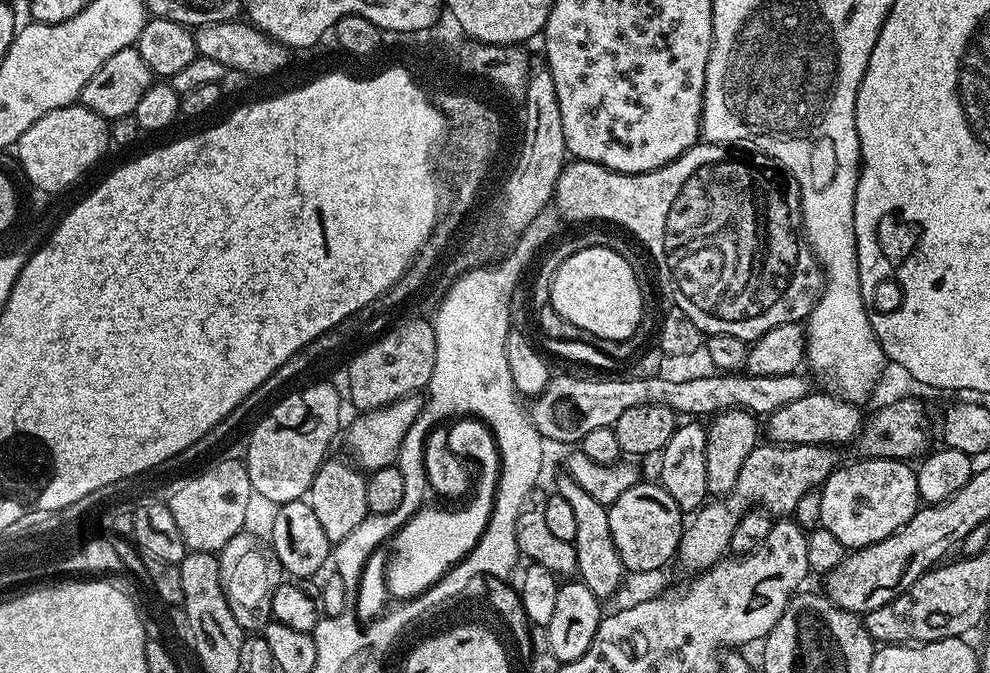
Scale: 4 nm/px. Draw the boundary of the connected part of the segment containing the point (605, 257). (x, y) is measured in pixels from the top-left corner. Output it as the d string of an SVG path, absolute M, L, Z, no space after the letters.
M602 247L579 250L562 261L553 274L550 303L566 321L588 330L596 338L629 339L636 334L646 311L646 299L640 293L631 264L621 254Z

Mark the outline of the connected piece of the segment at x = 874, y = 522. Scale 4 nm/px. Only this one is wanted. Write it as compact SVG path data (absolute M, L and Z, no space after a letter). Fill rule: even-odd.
M856 458L853 464L837 467L828 475L821 492L819 527L830 530L846 550L865 548L882 538L890 538L910 518L914 518L922 501L918 494L916 469L902 460Z

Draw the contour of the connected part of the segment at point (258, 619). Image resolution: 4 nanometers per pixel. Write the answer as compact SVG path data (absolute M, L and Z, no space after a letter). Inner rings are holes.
M245 532L232 538L218 555L220 577L235 621L245 633L263 631L271 621L272 594L284 578L280 560L265 539Z

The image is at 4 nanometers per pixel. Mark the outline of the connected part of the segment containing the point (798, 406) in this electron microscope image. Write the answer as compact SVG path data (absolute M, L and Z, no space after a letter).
M813 390L808 395L798 398L798 402L786 402L766 420L766 436L773 444L822 444L841 446L857 439L862 431L862 415L855 403L841 400L827 390Z

